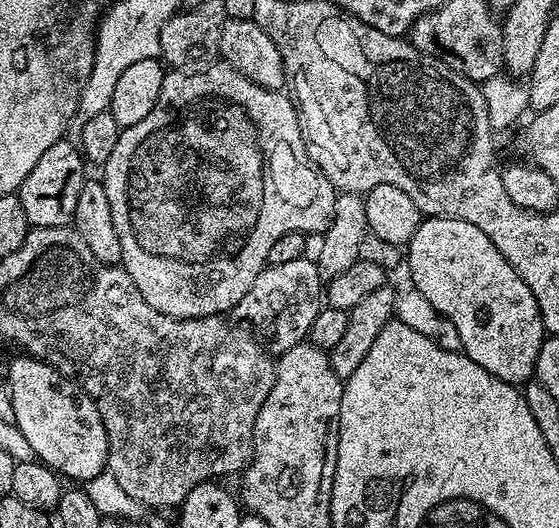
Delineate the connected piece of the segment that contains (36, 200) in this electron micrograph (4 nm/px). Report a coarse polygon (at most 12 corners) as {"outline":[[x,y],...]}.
{"outline":[[51,144],[19,197],[30,227],[68,226],[87,181],[82,151]]}

